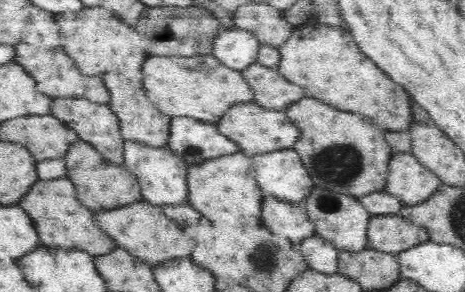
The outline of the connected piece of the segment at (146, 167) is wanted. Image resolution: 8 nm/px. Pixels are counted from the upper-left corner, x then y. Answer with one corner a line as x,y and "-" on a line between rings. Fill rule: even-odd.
137,141
124,142
124,167
136,176
143,198
151,204
160,207
165,205
180,205
187,198
187,167
188,164
173,154
167,146
152,147

